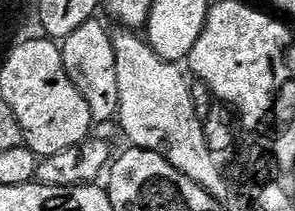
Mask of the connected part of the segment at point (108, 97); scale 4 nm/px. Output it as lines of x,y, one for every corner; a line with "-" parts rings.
96,18
88,20
62,40
66,74
70,74
70,82
78,86
82,98
86,98
86,106
90,106
90,114
96,122
110,118
112,120
119,110
117,63
115,48
112,45
113,33
107,32
98,21
99,19

